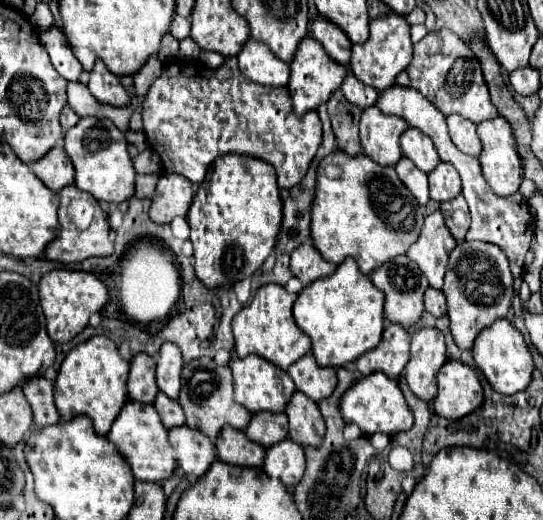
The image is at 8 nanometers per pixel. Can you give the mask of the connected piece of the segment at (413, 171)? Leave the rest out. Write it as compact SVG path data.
M401 158L395 166L401 182L411 190L411 194L417 198L421 206L427 204L429 200L429 188L427 188L427 174L419 170L409 158Z

